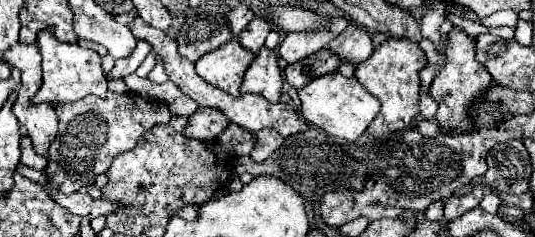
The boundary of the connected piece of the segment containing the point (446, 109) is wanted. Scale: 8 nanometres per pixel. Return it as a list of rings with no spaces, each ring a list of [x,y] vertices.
[[[453,27],[447,35],[447,47],[445,47],[445,65],[439,69],[431,83],[431,97],[439,101],[437,111],[437,123],[445,129],[445,133],[465,133],[465,129],[471,129],[467,125],[467,111],[465,107],[471,105],[473,97],[483,93],[483,89],[491,85],[491,75],[487,73],[485,65],[475,59],[475,37],[467,35],[463,29]]]

